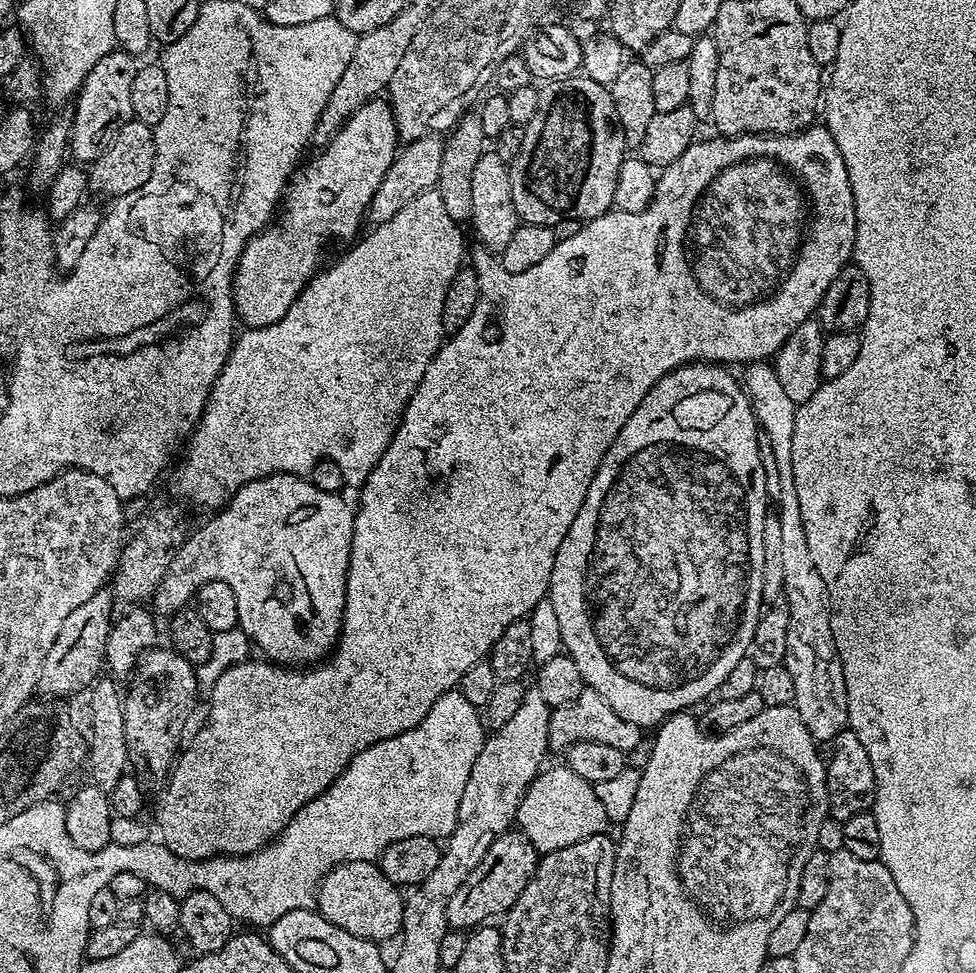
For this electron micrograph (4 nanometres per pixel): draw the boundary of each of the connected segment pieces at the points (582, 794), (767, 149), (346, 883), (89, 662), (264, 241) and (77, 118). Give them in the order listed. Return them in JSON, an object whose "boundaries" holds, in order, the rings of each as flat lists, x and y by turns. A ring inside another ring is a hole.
{"boundaries":[[[567,766,541,771,534,784,536,790,536,812,528,816,532,824,536,824,534,843,537,853,543,854,562,850,566,846,574,846,574,842,582,842,591,836,599,836,609,827,610,821,602,802,598,802,595,787,587,784,578,774,574,774]],[[813,126,804,129,802,132,795,132,790,136,753,134,715,139,697,139,688,147,686,154,682,154,682,158,678,158,659,173,656,182,656,195,653,196,652,202,646,210,642,212,609,210,603,216,587,221,578,230,578,234,574,234,574,238,557,240,554,250,550,250,550,254,546,254,546,258,542,258,542,262,538,262,538,266,530,266,530,270,522,270,522,274,510,274,510,270,501,267,499,259,496,258,488,258,492,260,484,260,481,264,478,264,480,297,474,306,474,314,470,314,470,318,466,322,466,326,462,326,462,330,451,333,445,339,438,350,438,354,430,362,430,366,426,366,426,374,422,378,422,382,414,390,410,402,404,408,404,415,400,417,400,425,396,427,396,437,392,439,390,446,382,454,378,466,374,466,374,470,368,475,368,481,359,489,360,508,358,504,354,512,356,521,354,522,354,534,352,535,352,553,348,563,344,626,334,655,331,657,331,660,333,659,332,664,321,662,301,670,296,666,284,667,274,664,264,658,259,658,260,660,249,658,240,664,230,666,229,669,222,672,216,684,210,688,212,705,208,708,208,721,197,730,196,737,192,741,190,741,191,739,187,741,186,747,179,753,174,764,176,769,173,770,172,777,168,780,168,789,165,790,164,797,160,800,159,839,171,852,187,860,208,860,212,856,248,856,252,852,257,852,259,848,265,848,271,840,276,839,284,831,288,823,308,802,322,795,341,776,346,770,346,766,359,752,374,746,379,740,394,738,398,734,418,726,422,722,422,718,426,718,426,714,430,714,430,706,434,706,434,702,438,702,438,698,442,698,442,694,453,691,466,672,491,653,492,648,498,642,498,638,502,638,502,630,506,630,506,626,510,626,510,622,518,622,528,618,534,608,538,606,540,600,547,597,548,583,550,582,550,574,554,570,554,558,558,554,558,546,562,546,562,538,566,538,570,526,574,526,574,518,578,518,578,510,582,510,582,502,586,502,590,482,594,482,594,474,598,470,606,450,610,450,614,438,618,438,618,430,622,430,622,426,626,426,626,418,630,418,630,414,634,414,634,410,638,410,642,398,646,398,646,394,650,394,653,386,666,374,670,374,676,368,681,368,684,364,707,362,721,366,733,366,732,364,747,366,757,362,771,361,780,347,794,334,794,330,798,329,798,326,801,326,807,320,813,319,814,313,819,309,822,298,830,286,830,282,834,282,834,278,838,278,840,271,852,260,852,251,856,242,854,194,850,186,846,162,838,150,834,138,828,132,827,127]],[[359,860,358,862,346,862,345,864,338,865,337,868,332,869,324,876,323,882,316,893,316,908,325,916,330,922,334,922,334,926,342,926,342,930,350,930,350,934,354,934,358,938,366,938,367,940,374,940,377,942,385,942,391,936,399,937,404,927,404,904,405,897,401,894,401,889,390,882,390,878,386,878,386,874,382,874,379,863,370,860]],[[105,586,99,588,87,602,82,602,78,610,72,611,66,622,62,622,58,638,54,638,54,646,50,646,46,662,42,662,39,691,48,698,64,698,60,696,72,696,75,692,83,693,91,689,105,667,104,651,113,623,112,590,111,587]],[[377,98,369,104,363,104,356,115,345,122,336,137,323,145,321,152,324,153,321,156,297,167,289,179,288,187,284,189,278,215,268,227,248,239,240,261,236,264,236,273,232,279,232,305,236,308,239,323,244,324,245,329,265,328,278,322,278,318,282,318,282,314,294,306,312,277,321,271,328,243,331,240,351,241,357,235,355,232,359,230,360,223,365,223,368,207,382,178,386,178,386,170,390,170,397,151,396,118,392,113,392,105]],[[109,50,105,56,98,58,90,74,86,74,84,85,74,97,76,113,71,113,70,116,72,121,70,156,73,161,84,166,95,164,102,154,106,154,114,138,118,138,122,126,126,126,126,122,134,118,133,87,137,67,137,57,131,56,129,52]]]}

